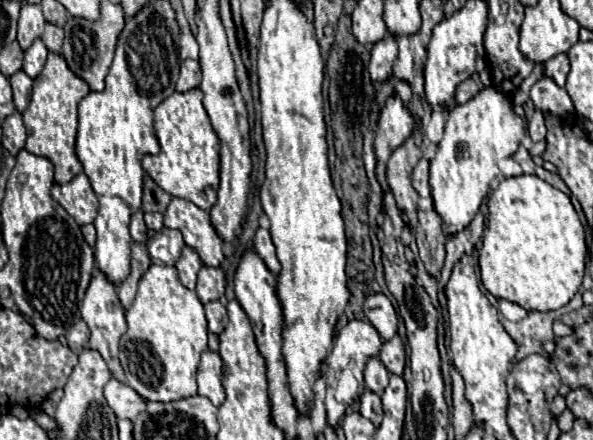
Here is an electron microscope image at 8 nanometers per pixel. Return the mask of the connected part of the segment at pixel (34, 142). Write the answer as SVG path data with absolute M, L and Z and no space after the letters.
M49 54L43 72L33 80L31 102L27 112L23 114L23 122L27 128L25 150L53 162L57 184L71 182L83 170L75 156L75 136L77 136L77 122L79 122L79 102L87 94L89 94L87 84L83 84L83 80L79 80L67 68L65 60L55 54Z

